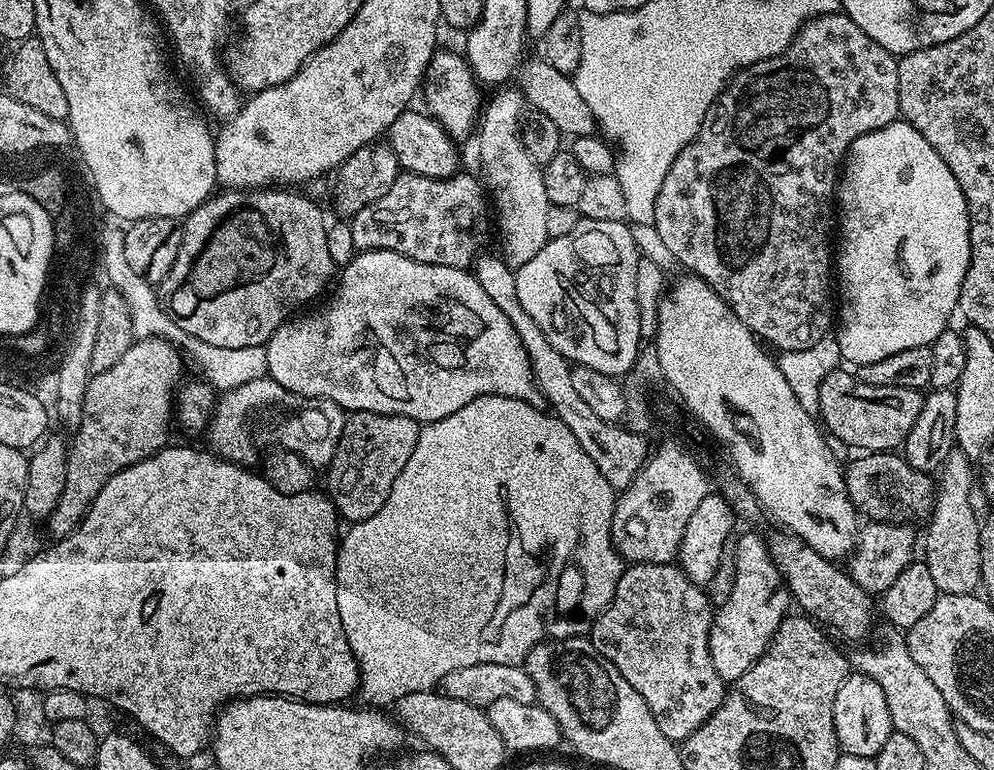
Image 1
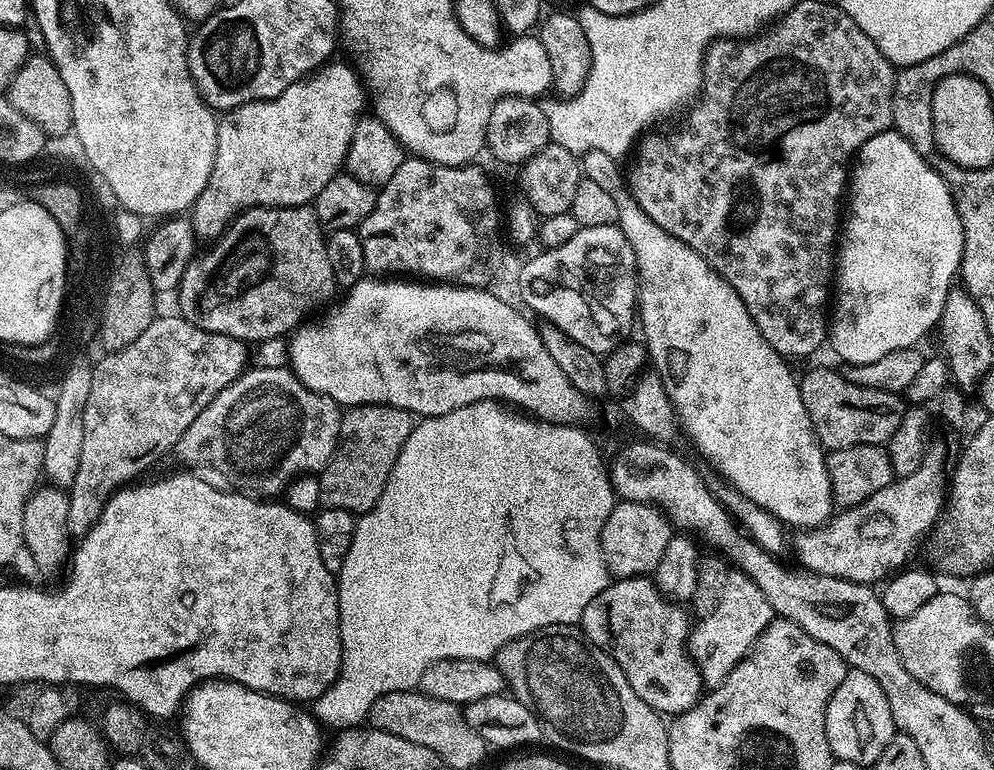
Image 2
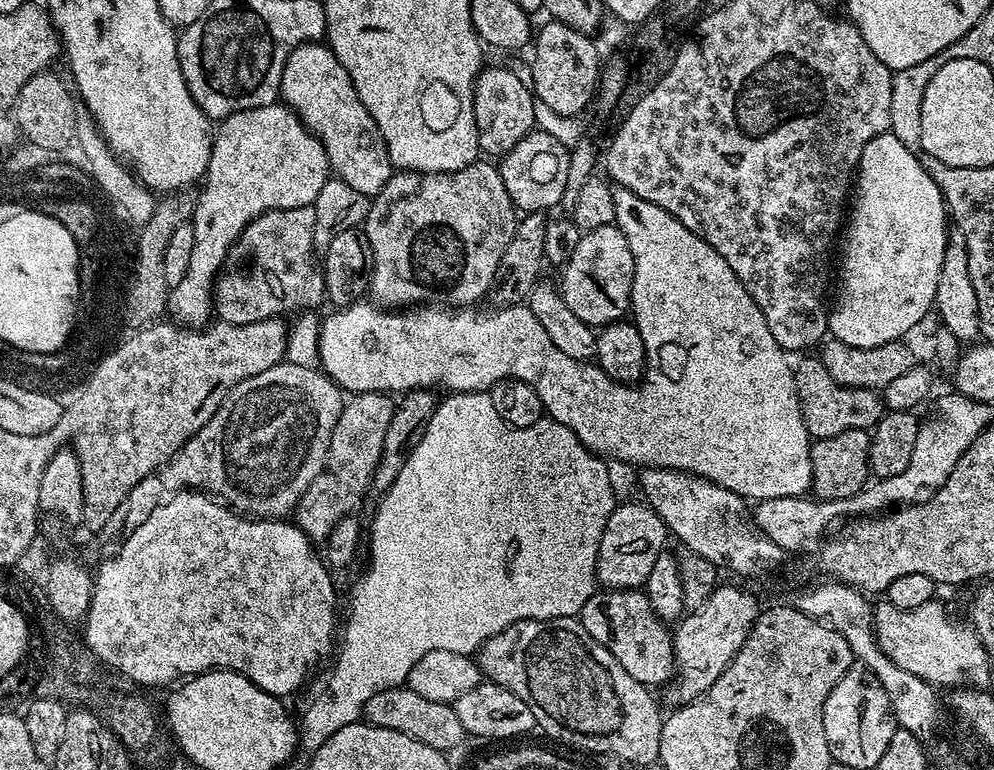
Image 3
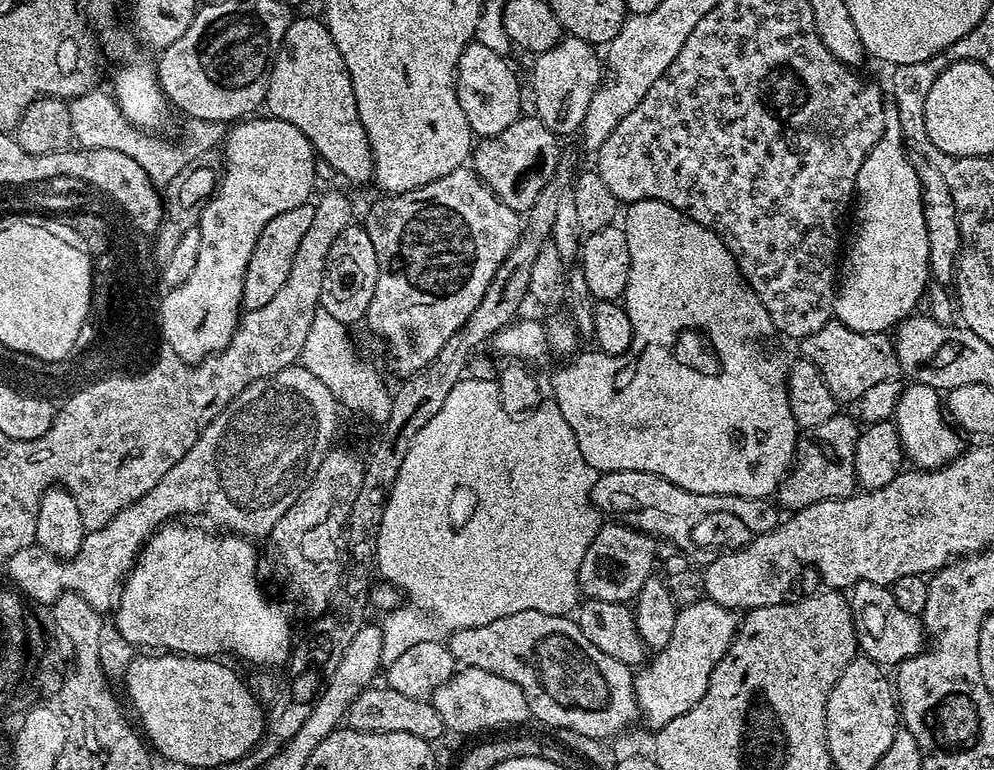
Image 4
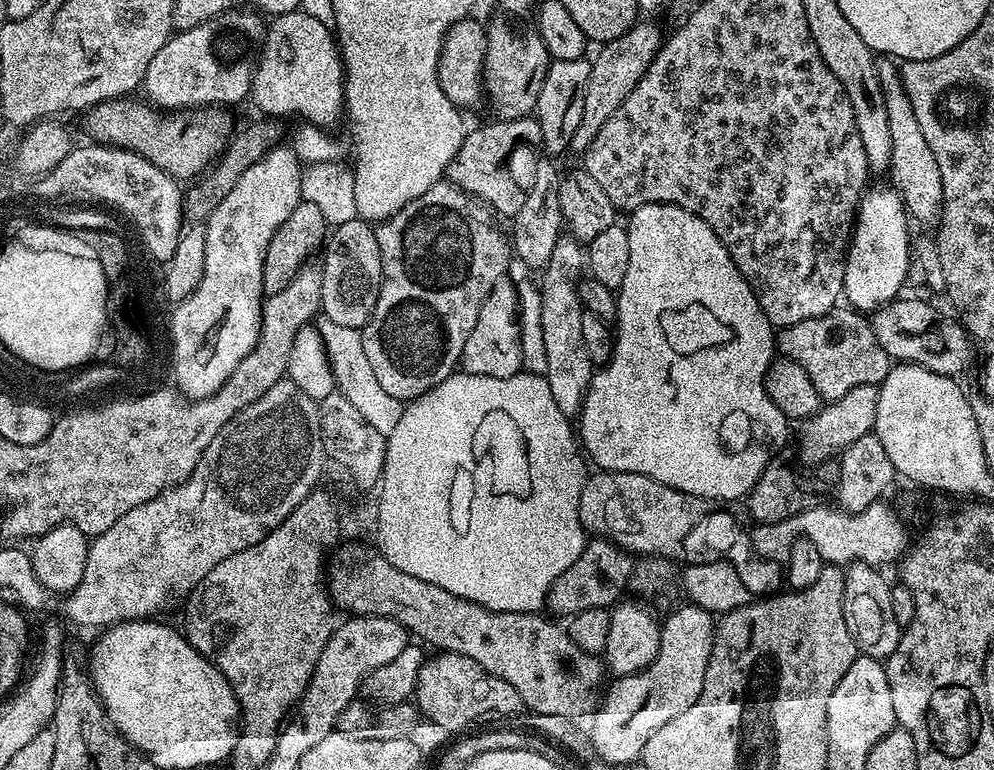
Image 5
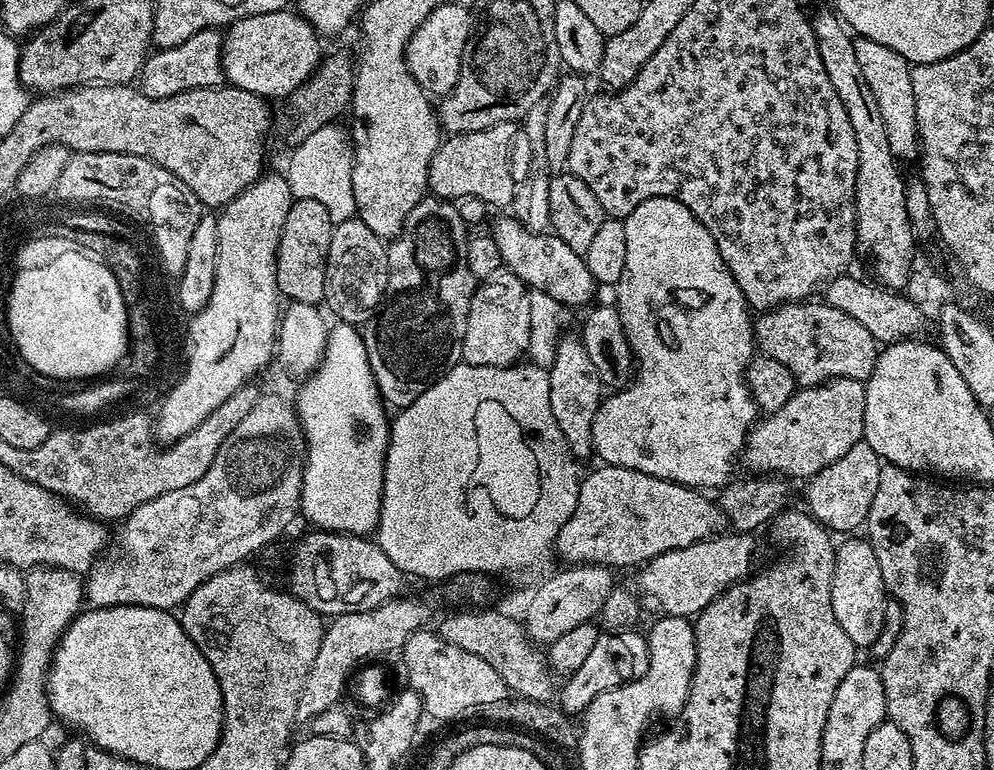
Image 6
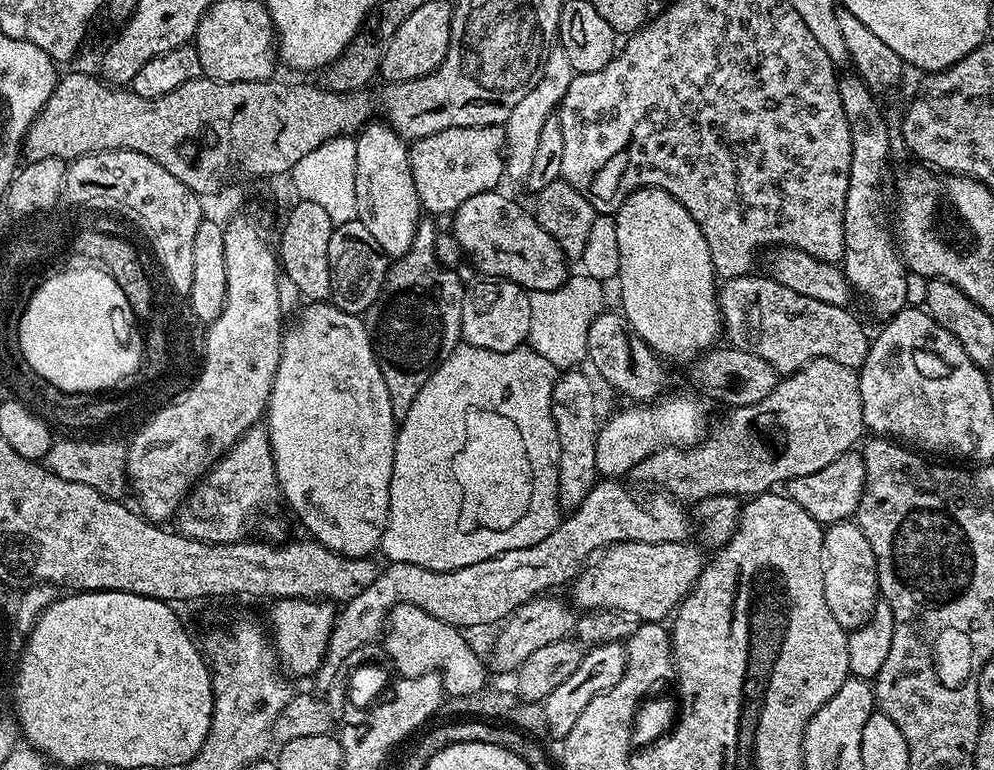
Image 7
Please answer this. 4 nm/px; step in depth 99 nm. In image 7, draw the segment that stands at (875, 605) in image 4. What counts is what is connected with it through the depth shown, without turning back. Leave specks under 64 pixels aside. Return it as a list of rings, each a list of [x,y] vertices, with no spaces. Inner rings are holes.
[[[842,520],[824,528],[824,589],[830,614],[834,614],[838,626],[846,630],[862,626],[870,618],[880,596],[874,550],[870,550],[870,542],[866,542],[860,525],[852,520]]]

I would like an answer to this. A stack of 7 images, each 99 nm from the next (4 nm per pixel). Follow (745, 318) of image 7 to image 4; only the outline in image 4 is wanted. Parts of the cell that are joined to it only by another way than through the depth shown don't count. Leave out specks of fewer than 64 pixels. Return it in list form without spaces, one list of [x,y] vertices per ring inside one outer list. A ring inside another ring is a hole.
[[[833,318],[822,330],[814,330],[804,340],[799,341],[799,355],[818,366],[818,374],[830,386],[830,394],[838,402],[855,402],[878,382],[897,379],[900,363],[896,357],[896,345],[888,332],[859,332]]]

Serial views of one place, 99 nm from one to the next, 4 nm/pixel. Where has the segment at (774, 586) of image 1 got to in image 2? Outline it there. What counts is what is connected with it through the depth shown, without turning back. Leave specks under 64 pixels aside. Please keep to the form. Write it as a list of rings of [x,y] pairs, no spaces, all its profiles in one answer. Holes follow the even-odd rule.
[[[741,570],[729,571],[722,599],[718,601],[714,614],[697,619],[690,632],[690,651],[709,689],[717,688],[728,677],[730,670],[742,662],[744,655],[756,645],[756,640],[773,619],[770,602],[758,582]]]

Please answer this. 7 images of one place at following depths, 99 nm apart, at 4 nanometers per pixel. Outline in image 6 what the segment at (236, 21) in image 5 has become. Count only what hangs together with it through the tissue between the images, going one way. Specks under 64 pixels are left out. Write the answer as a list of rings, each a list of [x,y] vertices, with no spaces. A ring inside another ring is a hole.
[[[207,28],[194,38],[186,38],[173,48],[162,48],[153,51],[140,67],[138,87],[146,94],[146,98],[170,98],[174,94],[182,94],[182,90],[198,90],[199,88],[215,88],[224,80],[224,70],[218,59],[218,45],[222,36],[215,28]]]

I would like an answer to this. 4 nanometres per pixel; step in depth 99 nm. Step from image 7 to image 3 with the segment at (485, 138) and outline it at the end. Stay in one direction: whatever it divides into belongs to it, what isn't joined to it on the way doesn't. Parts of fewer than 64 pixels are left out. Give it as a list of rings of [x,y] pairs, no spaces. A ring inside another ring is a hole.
[[[533,130],[502,157],[498,167],[502,182],[506,182],[506,190],[517,209],[524,214],[544,214],[547,208],[559,205],[564,199],[566,176],[570,174],[570,148],[558,142],[554,134]]]

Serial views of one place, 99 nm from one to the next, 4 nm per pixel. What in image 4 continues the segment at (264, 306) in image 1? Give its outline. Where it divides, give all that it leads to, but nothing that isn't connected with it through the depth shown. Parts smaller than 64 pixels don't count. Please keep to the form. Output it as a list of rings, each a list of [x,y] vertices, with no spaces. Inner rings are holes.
[[[315,203],[294,206],[294,210],[286,210],[286,214],[278,214],[278,218],[270,218],[258,234],[258,242],[246,266],[246,278],[242,286],[243,307],[249,312],[258,310],[258,306],[266,306],[282,286],[286,286],[286,278],[290,278],[290,266],[294,266],[294,254],[298,254],[298,246],[306,234],[310,221],[314,218]]]

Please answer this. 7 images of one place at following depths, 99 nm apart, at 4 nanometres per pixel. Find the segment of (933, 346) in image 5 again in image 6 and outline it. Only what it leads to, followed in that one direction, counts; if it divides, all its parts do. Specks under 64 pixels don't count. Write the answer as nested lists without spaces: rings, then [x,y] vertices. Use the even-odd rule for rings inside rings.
[[[845,274],[831,280],[823,289],[823,303],[834,306],[834,310],[842,310],[842,314],[850,314],[850,318],[855,318],[861,326],[866,326],[866,330],[870,330],[876,341],[884,346],[895,340],[907,340],[919,333],[916,331],[926,323],[926,317],[913,300],[899,291],[885,288],[876,282],[867,284],[852,275]]]

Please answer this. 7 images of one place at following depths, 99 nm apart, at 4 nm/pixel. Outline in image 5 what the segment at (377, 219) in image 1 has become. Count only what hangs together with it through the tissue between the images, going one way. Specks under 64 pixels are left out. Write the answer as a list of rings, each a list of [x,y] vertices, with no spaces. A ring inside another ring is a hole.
[[[441,182],[402,206],[389,220],[375,225],[384,277],[372,317],[362,329],[362,345],[379,385],[386,394],[403,402],[415,400],[457,371],[463,346],[478,322],[482,304],[494,284],[506,276],[508,263],[514,260],[509,237],[483,220],[472,204],[473,197],[457,184]]]

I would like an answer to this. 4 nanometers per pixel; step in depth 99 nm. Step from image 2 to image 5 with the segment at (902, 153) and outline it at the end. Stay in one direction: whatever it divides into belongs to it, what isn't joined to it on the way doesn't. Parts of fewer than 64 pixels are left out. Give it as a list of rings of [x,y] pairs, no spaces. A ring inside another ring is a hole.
[[[892,186],[886,188],[869,187],[860,197],[860,207],[856,210],[856,222],[852,229],[852,238],[848,254],[844,258],[843,299],[861,314],[871,314],[884,304],[901,295],[900,287],[908,280],[908,264],[913,263],[913,241],[908,238],[910,217],[904,210],[904,202],[899,192]]]

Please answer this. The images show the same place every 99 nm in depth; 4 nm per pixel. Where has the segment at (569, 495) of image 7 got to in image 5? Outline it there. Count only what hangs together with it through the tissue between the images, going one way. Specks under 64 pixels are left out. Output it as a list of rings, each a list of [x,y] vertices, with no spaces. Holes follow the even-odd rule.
[[[561,234],[558,242],[554,242],[554,250],[550,254],[550,262],[542,270],[538,289],[542,302],[542,341],[546,346],[546,360],[549,362],[547,372],[550,394],[554,394],[554,402],[558,402],[558,410],[569,418],[576,418],[580,415],[580,408],[584,405],[584,395],[592,381],[594,365],[590,358],[590,353],[586,350],[585,336],[582,334],[582,318],[584,306],[580,303],[580,289],[578,279],[586,268],[586,248],[581,241],[571,234]]]

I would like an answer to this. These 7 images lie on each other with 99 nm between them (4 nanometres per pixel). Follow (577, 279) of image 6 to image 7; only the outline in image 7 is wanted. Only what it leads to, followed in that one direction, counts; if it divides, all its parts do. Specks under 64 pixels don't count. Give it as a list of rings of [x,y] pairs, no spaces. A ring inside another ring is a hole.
[[[493,190],[466,198],[451,217],[453,238],[466,255],[472,256],[473,262],[485,272],[485,277],[512,281],[529,293],[558,290],[570,277],[568,257],[558,242],[542,230],[529,209],[527,212],[518,201],[502,193]]]

